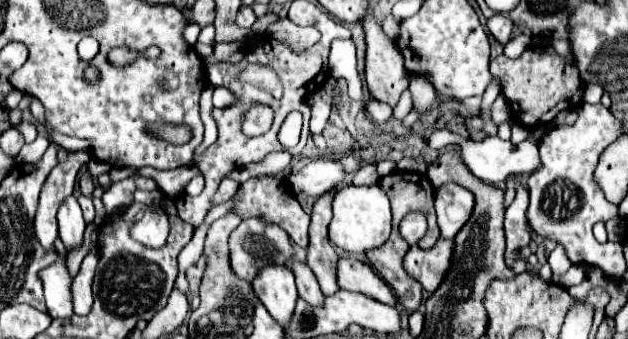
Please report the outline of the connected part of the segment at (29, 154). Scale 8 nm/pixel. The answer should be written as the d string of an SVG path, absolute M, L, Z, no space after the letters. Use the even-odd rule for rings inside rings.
M38 135L34 143L24 145L24 149L18 153L16 161L18 161L18 163L36 163L36 161L38 161L38 159L44 155L44 151L48 149L48 145L50 145L48 137Z

